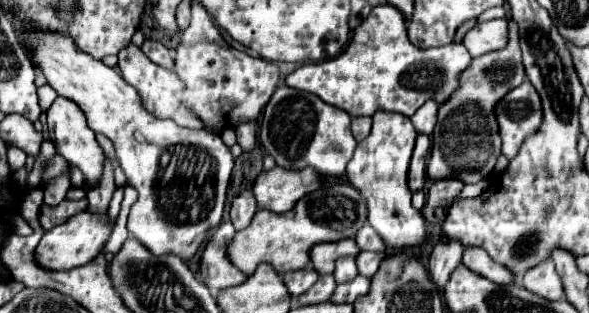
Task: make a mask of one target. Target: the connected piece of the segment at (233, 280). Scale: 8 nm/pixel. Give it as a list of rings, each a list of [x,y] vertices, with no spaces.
[[[229,221],[221,223],[203,251],[201,275],[211,291],[237,287],[243,281],[247,281],[247,275],[241,269],[237,269],[227,257],[227,247],[231,245],[233,237],[235,237],[233,225]]]

